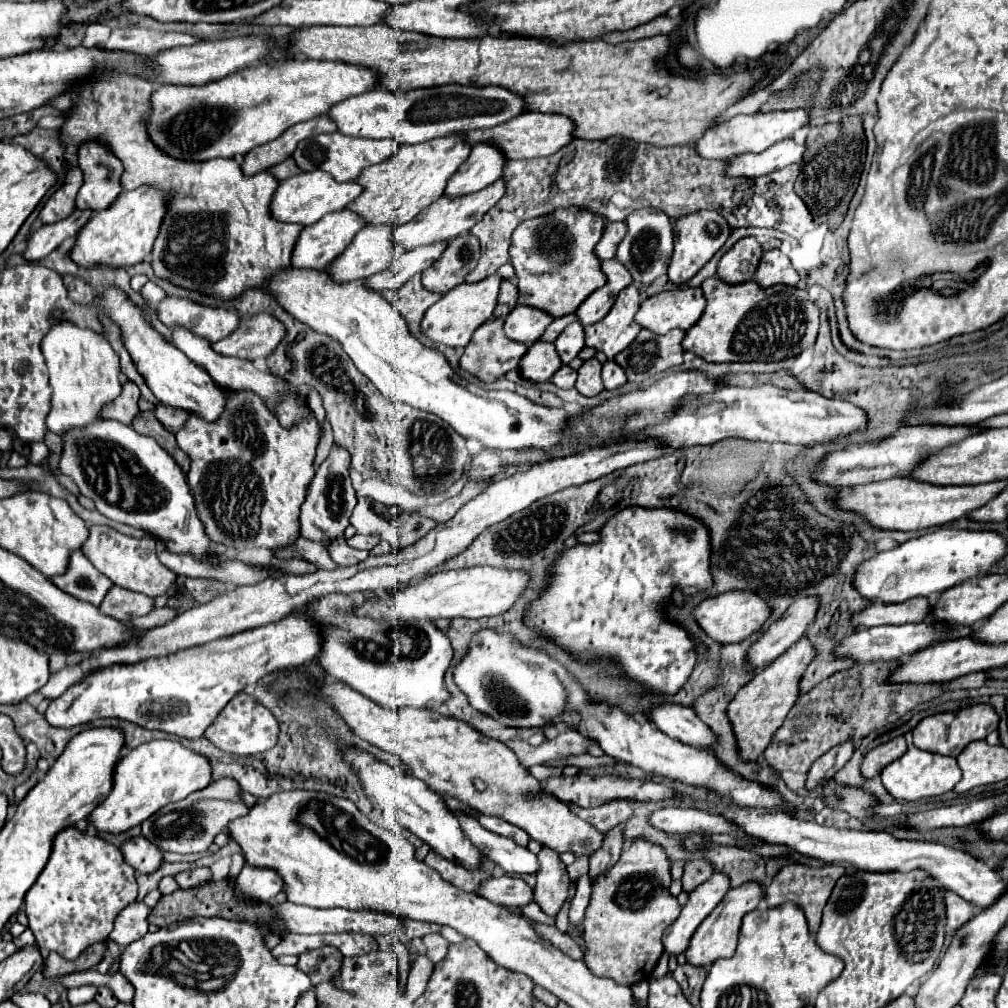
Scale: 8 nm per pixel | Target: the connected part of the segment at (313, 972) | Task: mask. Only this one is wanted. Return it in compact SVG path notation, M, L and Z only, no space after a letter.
M322 946L298 956L296 968L302 970L312 986L316 988L320 982L336 982L342 964L342 954L334 946Z

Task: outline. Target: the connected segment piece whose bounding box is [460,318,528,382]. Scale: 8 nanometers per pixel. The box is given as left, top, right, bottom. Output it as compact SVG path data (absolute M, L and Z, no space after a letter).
M492 318L482 324L478 332L474 332L460 358L460 368L474 374L482 382L494 382L508 370L518 368L526 350L526 344L518 344L504 336L502 318Z

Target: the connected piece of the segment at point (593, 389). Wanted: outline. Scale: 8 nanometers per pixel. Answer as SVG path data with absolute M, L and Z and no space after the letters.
M596 358L586 360L580 370L578 370L578 380L576 380L576 390L584 396L596 396L600 390L604 390L602 386L602 378L600 378L600 370L602 364Z

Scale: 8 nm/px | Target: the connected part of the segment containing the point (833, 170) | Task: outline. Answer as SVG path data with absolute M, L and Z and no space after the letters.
M846 118L836 124L830 122L822 126L810 126L806 144L808 144L806 156L802 162L800 176L794 184L794 190L808 204L818 224L828 224L832 230L836 230L848 212L848 204L858 188L858 180L864 166L862 120Z

